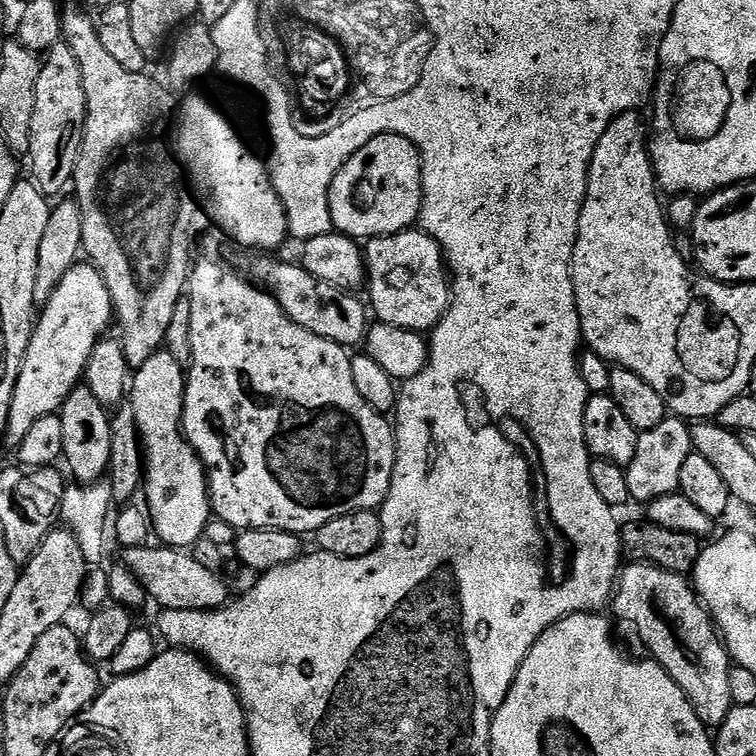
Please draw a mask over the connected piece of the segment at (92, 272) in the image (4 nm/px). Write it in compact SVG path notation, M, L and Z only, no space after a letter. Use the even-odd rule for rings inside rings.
M80 262L58 282L54 294L42 306L32 330L32 341L24 355L22 370L14 386L14 398L8 415L8 430L2 440L15 450L26 438L26 430L38 418L59 413L60 407L75 388L81 387L84 371L94 346L105 339L104 332L114 324L110 290L102 274L91 263Z

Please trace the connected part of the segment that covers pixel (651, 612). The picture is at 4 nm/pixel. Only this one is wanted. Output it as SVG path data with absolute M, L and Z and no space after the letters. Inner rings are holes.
M632 562L621 571L618 583L614 589L612 608L616 611L617 621L625 620L636 627L640 640L649 648L651 659L656 660L682 686L686 698L694 706L698 718L709 729L716 730L734 707L730 694L730 670L734 661L728 654L728 648L724 644L724 638L720 635L720 629L712 618L711 611L702 603L695 587L688 584L679 572L667 572L656 564L647 562Z

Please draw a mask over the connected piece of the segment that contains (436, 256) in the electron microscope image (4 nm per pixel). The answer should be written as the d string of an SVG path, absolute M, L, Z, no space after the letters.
M423 230L378 236L367 241L367 288L371 311L379 323L421 334L435 328L452 303L452 286L445 254L440 243Z

